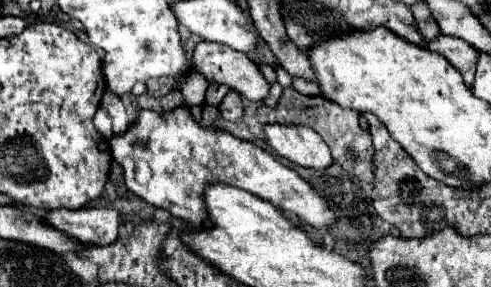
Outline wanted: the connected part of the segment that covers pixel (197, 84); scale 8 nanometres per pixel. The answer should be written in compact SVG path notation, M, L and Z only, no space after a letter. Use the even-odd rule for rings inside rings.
M190 72L184 82L182 82L182 96L190 102L190 104L202 104L202 98L206 96L206 88L210 86L210 82L198 74L198 72Z

